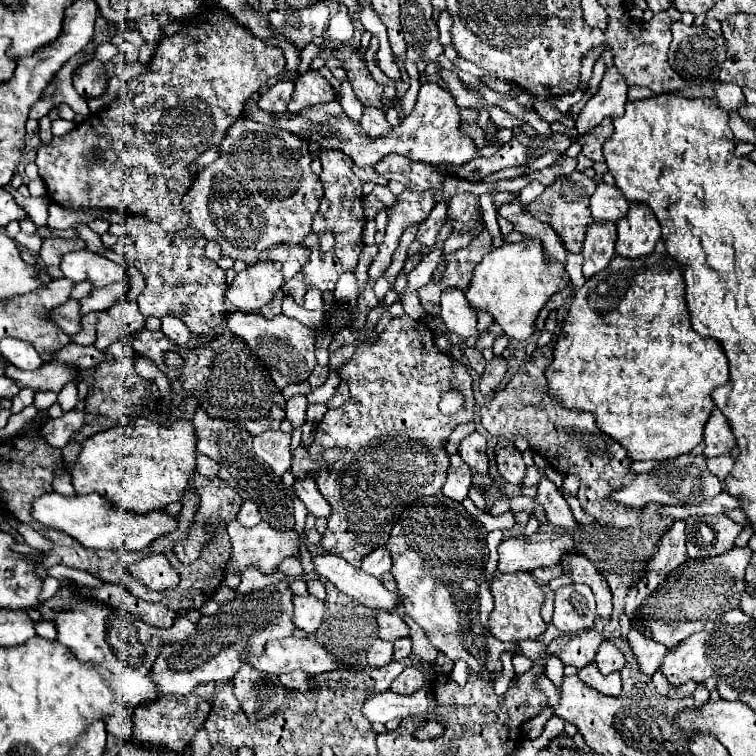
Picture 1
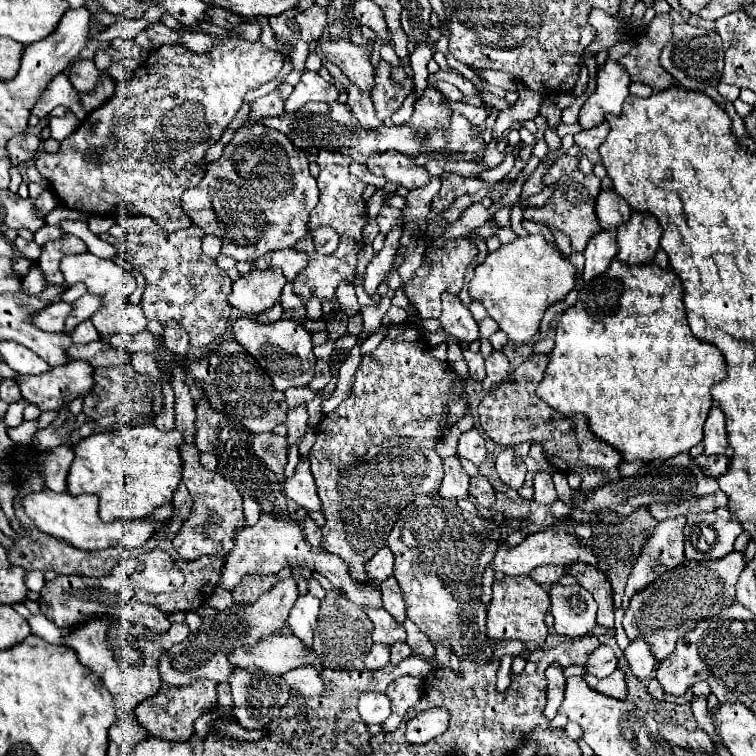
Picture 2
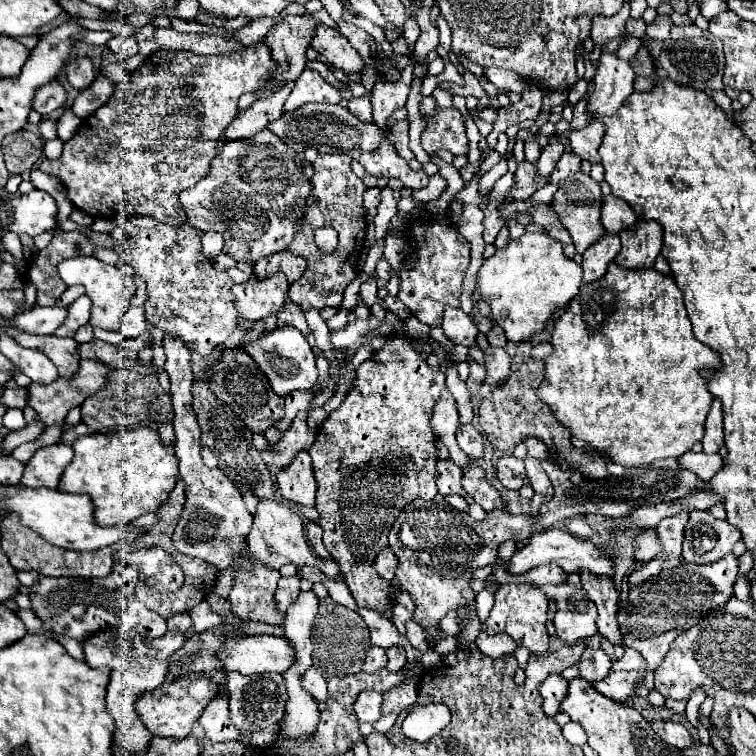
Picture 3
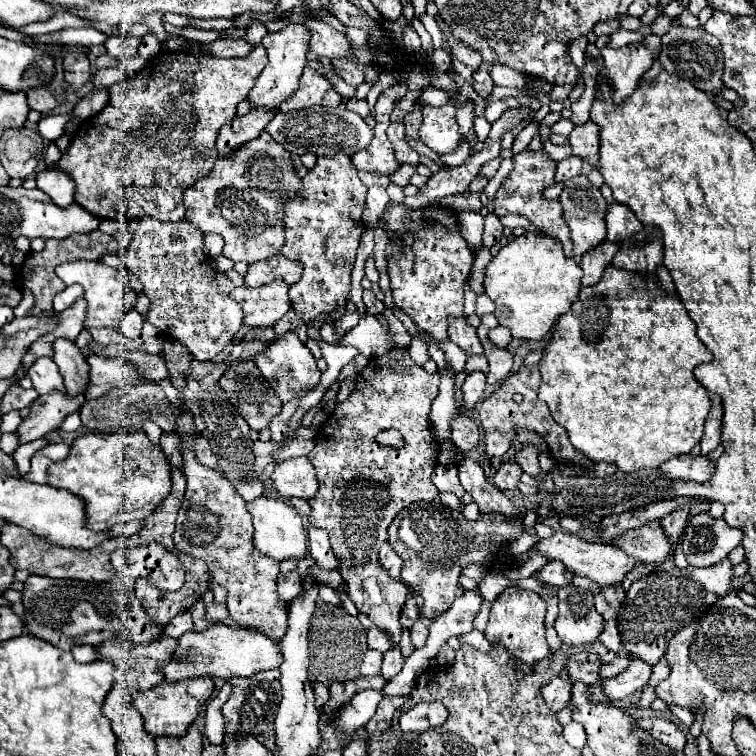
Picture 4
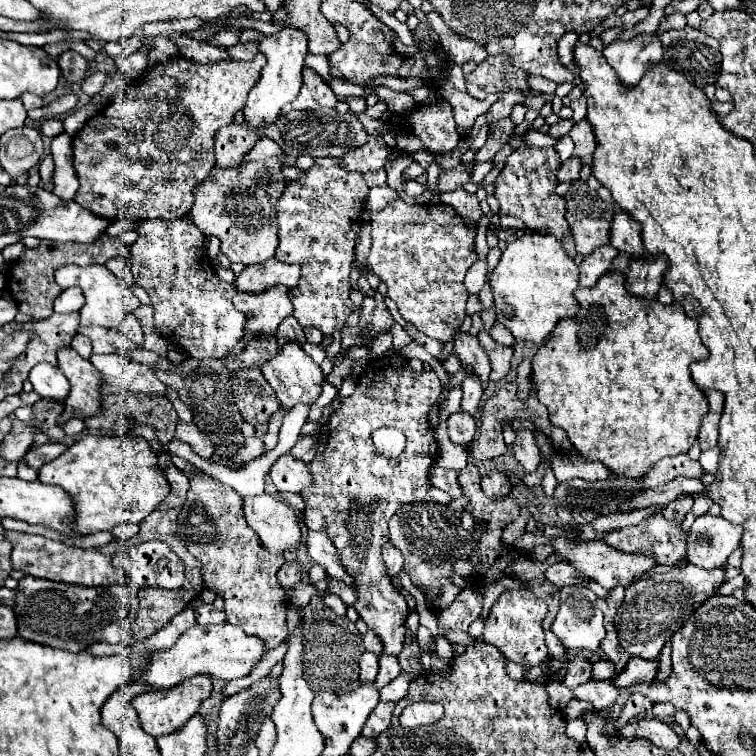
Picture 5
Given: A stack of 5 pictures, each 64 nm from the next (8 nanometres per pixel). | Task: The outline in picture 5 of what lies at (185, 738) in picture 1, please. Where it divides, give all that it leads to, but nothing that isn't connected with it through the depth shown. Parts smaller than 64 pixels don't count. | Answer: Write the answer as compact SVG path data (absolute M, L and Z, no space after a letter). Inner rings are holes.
M192 676L192 678L176 684L176 688L150 690L150 692L138 694L132 700L132 706L138 712L138 720L140 720L142 730L146 734L158 738L158 736L170 734L170 732L178 730L180 726L184 726L188 722L188 718L192 718L200 710L200 704L210 696L210 692L212 692L212 682L208 676Z

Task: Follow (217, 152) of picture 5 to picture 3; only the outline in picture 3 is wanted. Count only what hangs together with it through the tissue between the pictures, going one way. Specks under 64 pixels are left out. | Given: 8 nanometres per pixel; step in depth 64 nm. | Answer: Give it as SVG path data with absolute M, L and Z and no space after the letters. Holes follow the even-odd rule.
M282 88L274 94L274 98L268 100L256 100L248 110L240 112L232 124L224 130L222 140L230 142L230 140L244 140L250 138L254 134L258 134L260 130L264 130L268 126L268 122L276 120L282 114L282 106L286 102L290 94L290 88Z

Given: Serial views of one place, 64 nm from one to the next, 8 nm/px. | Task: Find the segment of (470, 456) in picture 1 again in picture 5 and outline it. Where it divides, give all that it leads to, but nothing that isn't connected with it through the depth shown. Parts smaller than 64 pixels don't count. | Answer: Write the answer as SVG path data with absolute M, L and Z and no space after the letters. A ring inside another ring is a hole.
M454 412L448 416L448 436L454 444L468 446L476 436L476 422L466 412Z

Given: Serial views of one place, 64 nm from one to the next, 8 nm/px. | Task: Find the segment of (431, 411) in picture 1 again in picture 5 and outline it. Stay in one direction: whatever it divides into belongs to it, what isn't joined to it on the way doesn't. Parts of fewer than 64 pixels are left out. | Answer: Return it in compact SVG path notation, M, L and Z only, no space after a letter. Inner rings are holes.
M390 354L384 358L372 360L368 364L366 372L360 376L354 394L342 402L342 408L338 412L334 412L330 416L330 422L322 428L322 432L318 436L318 444L316 444L316 456L310 464L314 486L304 488L300 492L300 496L304 498L304 504L306 504L304 512L302 512L306 528L316 530L316 532L326 532L328 538L332 540L332 544L338 548L342 564L356 578L356 586L354 586L354 590L358 594L356 610L358 610L360 618L368 624L368 628L382 640L382 644L384 644L382 654L392 654L392 656L400 654L404 636L406 636L404 622L408 618L408 606L406 606L406 600L402 598L402 594L390 584L390 580L382 580L380 550L390 540L388 520L394 516L394 512L404 504L412 504L414 500L430 500L426 494L430 488L428 470L436 462L438 444L434 440L434 432L430 432L430 424L428 424L426 416L428 416L432 404L438 400L440 392L442 392L442 384L432 370L430 372L424 370L422 374L416 376L412 372L412 368L408 366L408 362L404 358L400 358L398 354ZM380 426L394 426L404 432L406 448L398 458L384 458L372 446L370 434Z

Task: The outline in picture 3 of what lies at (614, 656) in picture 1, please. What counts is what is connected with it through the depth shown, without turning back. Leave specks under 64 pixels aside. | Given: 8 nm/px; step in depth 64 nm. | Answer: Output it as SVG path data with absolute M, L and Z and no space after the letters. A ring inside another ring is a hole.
M588 648L580 660L576 662L578 666L578 676L588 680L590 684L602 680L604 676L608 676L608 670L612 666L612 660L602 652L602 650L592 650Z

